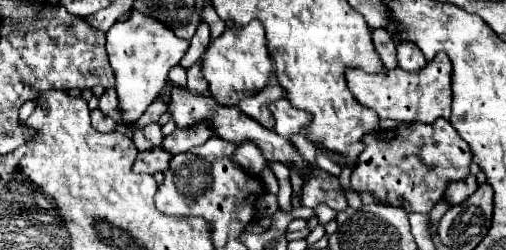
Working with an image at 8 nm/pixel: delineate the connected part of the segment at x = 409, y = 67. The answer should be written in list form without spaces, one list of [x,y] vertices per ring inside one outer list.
[[[399,41],[397,43],[397,63],[405,71],[415,71],[425,65],[425,57],[423,57],[421,49],[417,49],[417,45],[413,45],[413,41]]]

